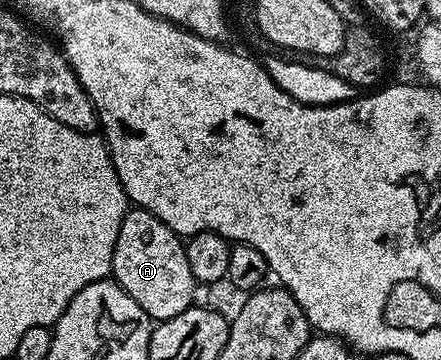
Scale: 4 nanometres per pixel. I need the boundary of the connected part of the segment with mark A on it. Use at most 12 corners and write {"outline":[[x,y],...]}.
{"outline":[[130,207],[111,274],[150,316],[195,304],[183,238]]}

